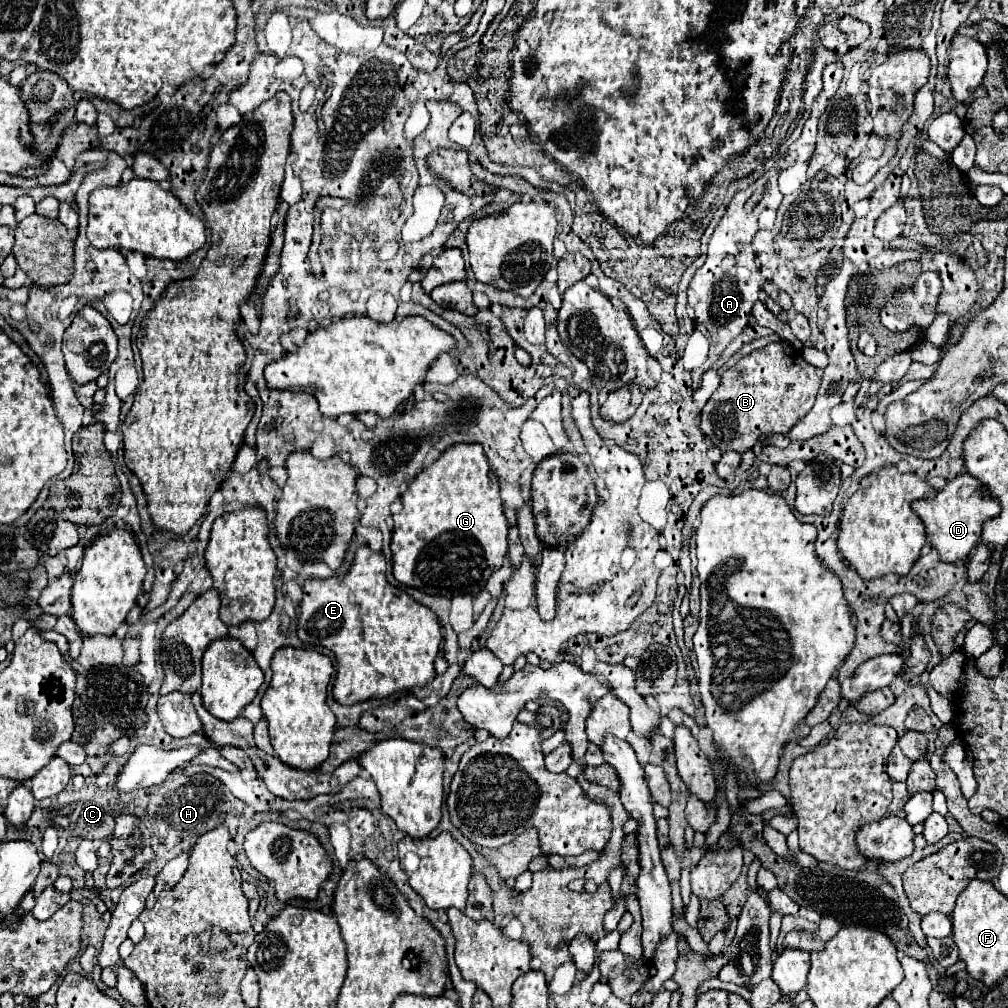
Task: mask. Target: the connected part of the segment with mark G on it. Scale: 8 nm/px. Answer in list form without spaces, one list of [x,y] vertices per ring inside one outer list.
[[[454,444],[446,448],[438,460],[424,468],[410,488],[400,496],[402,510],[394,514],[392,530],[392,572],[394,578],[406,586],[418,588],[426,594],[458,596],[478,594],[494,570],[502,566],[508,550],[508,520],[504,516],[498,480],[490,474],[490,464],[480,444]]]

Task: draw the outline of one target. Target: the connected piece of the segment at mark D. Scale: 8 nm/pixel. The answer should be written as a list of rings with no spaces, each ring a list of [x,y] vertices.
[[[958,474],[956,478],[948,480],[948,484],[936,494],[932,500],[916,500],[912,504],[912,510],[922,518],[926,526],[926,538],[932,548],[938,550],[940,560],[944,562],[966,562],[970,552],[980,542],[982,524],[988,518],[994,518],[1000,514],[1000,502],[996,502],[984,484],[976,480],[970,474]]]

